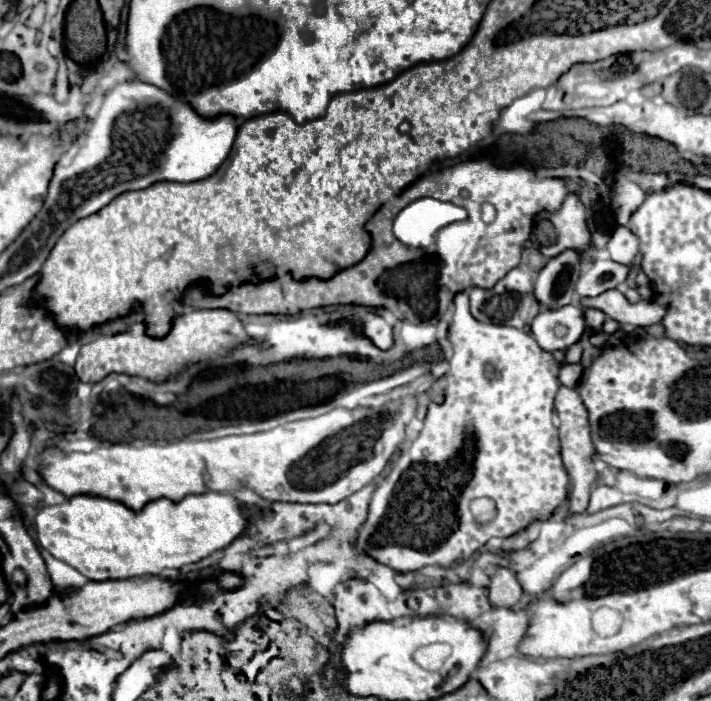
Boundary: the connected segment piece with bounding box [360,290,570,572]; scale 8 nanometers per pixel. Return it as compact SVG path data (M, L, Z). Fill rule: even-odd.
M468 290L464 292L456 292L454 296L454 316L452 322L448 326L448 342L452 344L452 358L450 358L450 368L448 372L440 378L438 388L440 392L444 392L444 402L436 404L434 400L430 400L428 404L428 414L424 418L424 428L418 434L418 438L412 442L408 454L402 454L394 464L392 464L392 472L378 484L372 502L370 502L370 510L368 510L368 520L360 532L360 546L364 552L368 552L372 558L376 558L378 562L390 566L392 570L398 572L408 572L408 570L418 570L422 566L428 564L438 564L438 566L450 566L460 558L468 558L472 552L476 552L480 546L484 546L492 536L512 536L514 532L518 532L520 528L528 526L532 520L546 520L554 508L558 504L564 502L566 494L568 494L568 472L562 466L562 458L560 458L560 440L558 440L558 430L552 424L552 410L554 410L554 396L558 390L558 368L560 364L554 360L554 356L546 350L542 350L536 340L532 338L530 332L526 330L518 330L507 324L480 324L468 308ZM474 498L490 498L496 502L496 516L486 522L486 524L478 524L474 514L470 512L470 502Z

